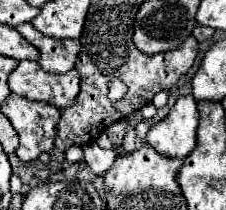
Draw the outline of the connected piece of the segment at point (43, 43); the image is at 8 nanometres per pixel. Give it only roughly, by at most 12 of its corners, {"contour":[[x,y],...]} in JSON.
{"contour":[[30,23],[16,27],[50,73],[74,69],[78,39],[54,39]]}

